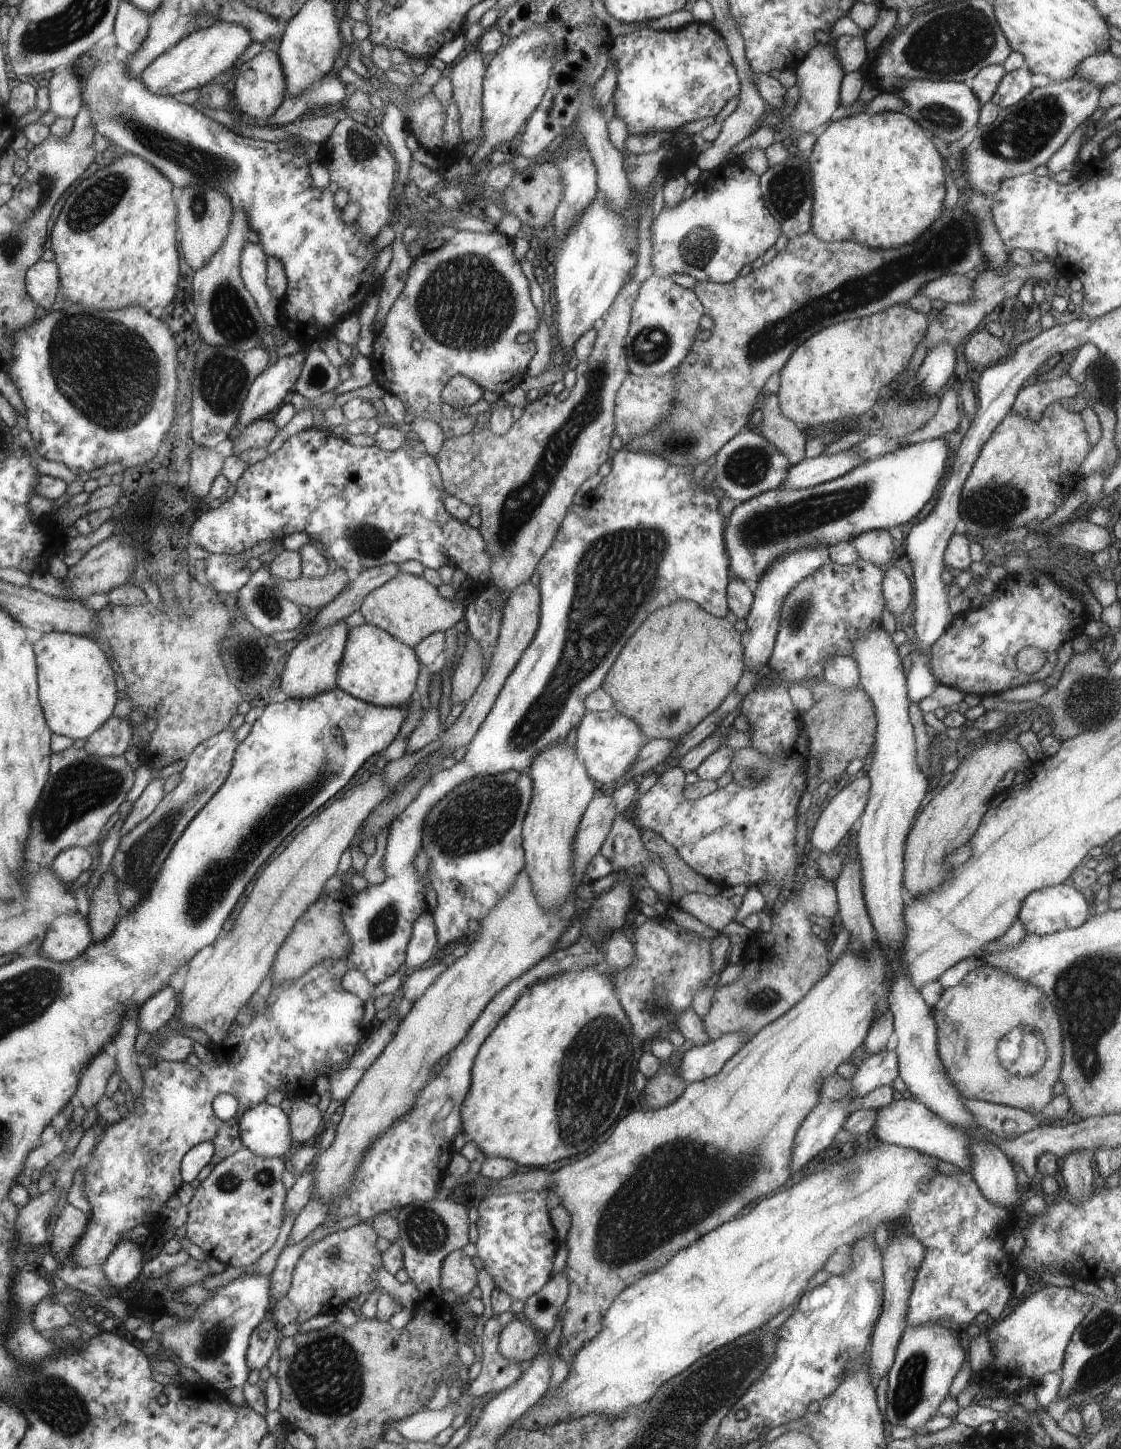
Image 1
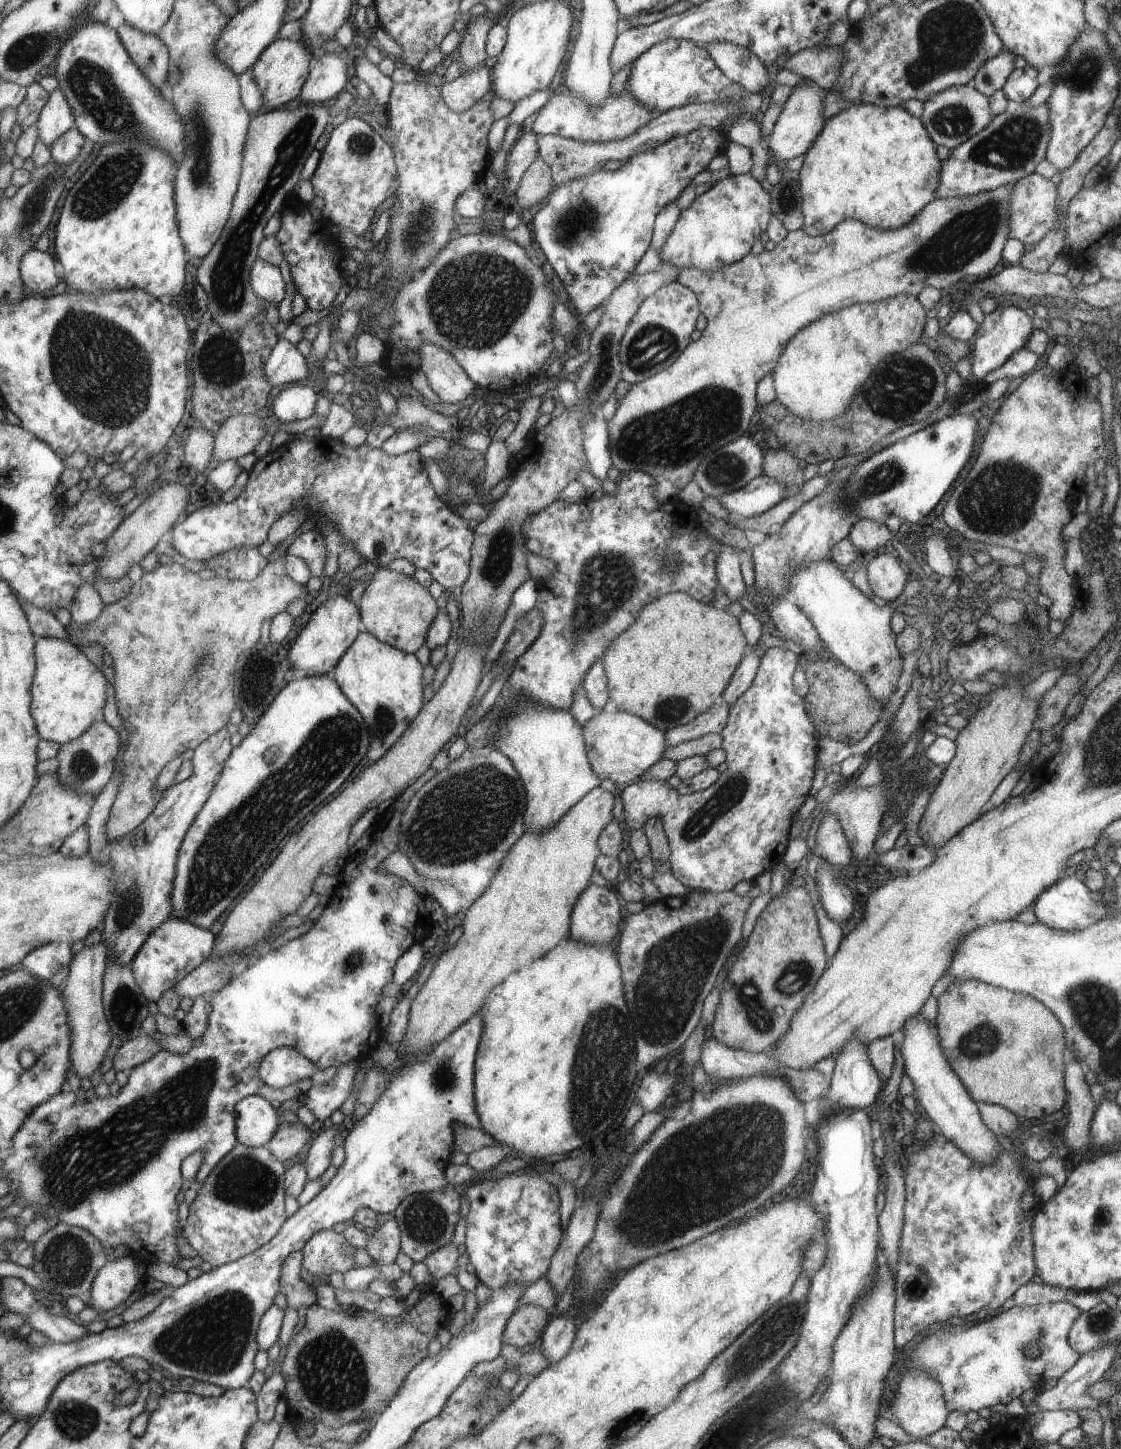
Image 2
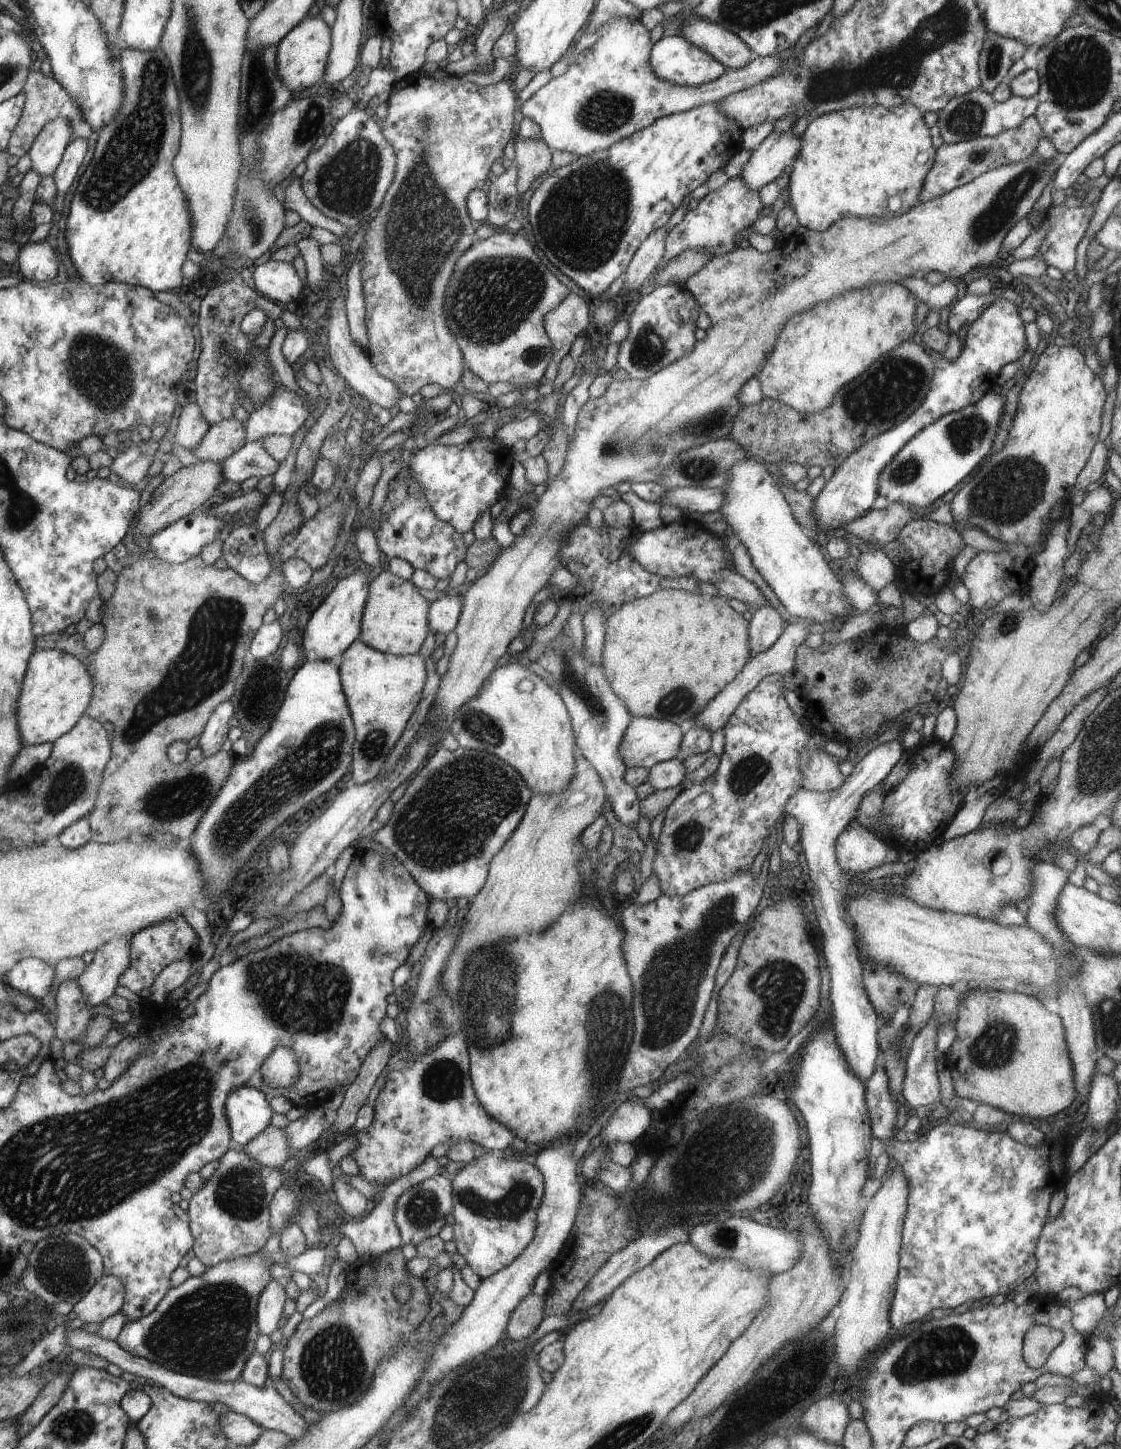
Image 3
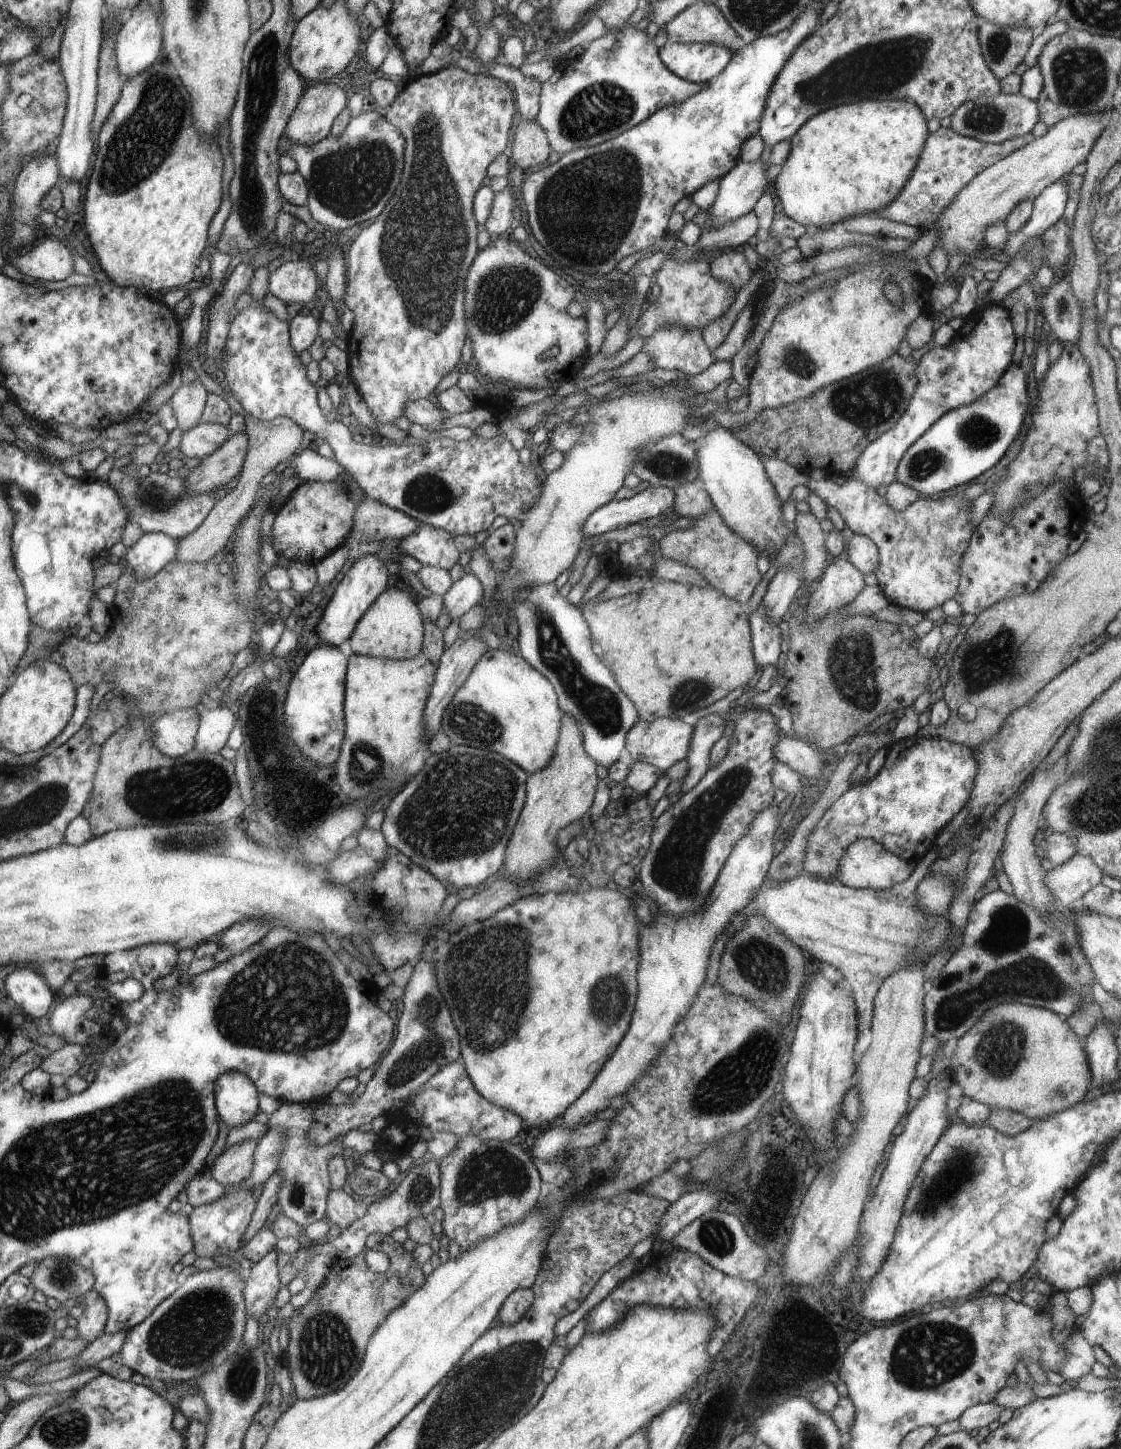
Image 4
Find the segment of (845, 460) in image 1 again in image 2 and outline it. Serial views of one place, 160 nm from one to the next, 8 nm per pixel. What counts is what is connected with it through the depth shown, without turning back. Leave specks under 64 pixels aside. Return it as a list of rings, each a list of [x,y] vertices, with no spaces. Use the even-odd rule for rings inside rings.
[[[760,475],[740,490],[716,497],[728,512],[739,512],[744,517],[759,516],[787,498],[787,488],[774,477]]]

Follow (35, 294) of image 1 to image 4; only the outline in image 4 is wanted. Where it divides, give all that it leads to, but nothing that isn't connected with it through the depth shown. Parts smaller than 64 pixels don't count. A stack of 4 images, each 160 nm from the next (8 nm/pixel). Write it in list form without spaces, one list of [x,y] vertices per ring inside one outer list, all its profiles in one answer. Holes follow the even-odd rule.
[[[42,237],[32,250],[21,256],[12,254],[12,266],[20,273],[38,281],[63,281],[72,275],[72,252],[62,244],[62,240]]]

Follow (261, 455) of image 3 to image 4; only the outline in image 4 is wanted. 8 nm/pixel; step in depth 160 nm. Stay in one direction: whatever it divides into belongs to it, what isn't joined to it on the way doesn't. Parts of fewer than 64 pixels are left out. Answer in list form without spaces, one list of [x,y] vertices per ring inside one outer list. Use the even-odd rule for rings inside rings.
[[[312,448],[298,451],[289,460],[289,471],[297,473],[302,481],[333,482],[345,470],[335,459],[324,458]],[[367,496],[358,506],[350,537],[353,543],[383,541],[386,538],[402,540],[408,534],[416,534],[418,524],[418,520]]]

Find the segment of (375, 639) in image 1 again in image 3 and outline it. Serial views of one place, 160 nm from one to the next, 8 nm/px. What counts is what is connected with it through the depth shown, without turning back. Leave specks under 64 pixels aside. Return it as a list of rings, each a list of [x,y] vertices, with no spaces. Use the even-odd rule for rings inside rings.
[[[359,638],[342,653],[340,664],[341,687],[348,699],[349,711],[356,727],[352,784],[364,785],[372,781],[400,738],[406,722],[416,712],[426,680],[424,657],[393,655],[377,651]]]

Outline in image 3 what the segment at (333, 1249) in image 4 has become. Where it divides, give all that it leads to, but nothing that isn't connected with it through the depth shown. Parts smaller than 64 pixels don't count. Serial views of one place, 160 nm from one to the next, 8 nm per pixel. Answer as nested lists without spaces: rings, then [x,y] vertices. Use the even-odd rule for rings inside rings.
[[[433,1176],[417,1185],[411,1186],[398,1197],[395,1221],[401,1234],[403,1244],[414,1244],[417,1247],[426,1239],[436,1237],[446,1224],[446,1214],[453,1212],[456,1191],[453,1184],[444,1176]]]

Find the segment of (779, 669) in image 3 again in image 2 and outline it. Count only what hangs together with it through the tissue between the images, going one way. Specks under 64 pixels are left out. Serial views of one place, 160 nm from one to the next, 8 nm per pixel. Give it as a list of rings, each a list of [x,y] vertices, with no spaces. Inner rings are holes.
[[[724,700],[714,701],[710,710],[699,714],[694,720],[667,730],[668,746],[678,746],[710,733],[720,733],[728,722],[729,710]]]

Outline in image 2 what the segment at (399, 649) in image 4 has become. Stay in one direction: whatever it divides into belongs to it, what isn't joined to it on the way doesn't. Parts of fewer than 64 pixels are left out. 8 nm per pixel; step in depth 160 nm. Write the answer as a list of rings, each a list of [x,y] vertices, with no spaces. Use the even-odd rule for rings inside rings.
[[[376,568],[370,584],[362,594],[360,606],[363,629],[377,635],[383,643],[398,647],[407,653],[415,653],[424,644],[429,628],[439,611],[436,600],[417,579],[389,568]]]

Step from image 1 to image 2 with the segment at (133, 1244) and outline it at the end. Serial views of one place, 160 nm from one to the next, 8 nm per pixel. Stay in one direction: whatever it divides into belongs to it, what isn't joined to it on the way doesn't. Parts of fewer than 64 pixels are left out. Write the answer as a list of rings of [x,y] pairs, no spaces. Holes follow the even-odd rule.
[[[126,1257],[108,1261],[94,1277],[90,1298],[86,1306],[99,1312],[106,1311],[122,1304],[137,1289],[140,1278],[147,1272],[144,1264],[138,1264],[134,1257]]]

